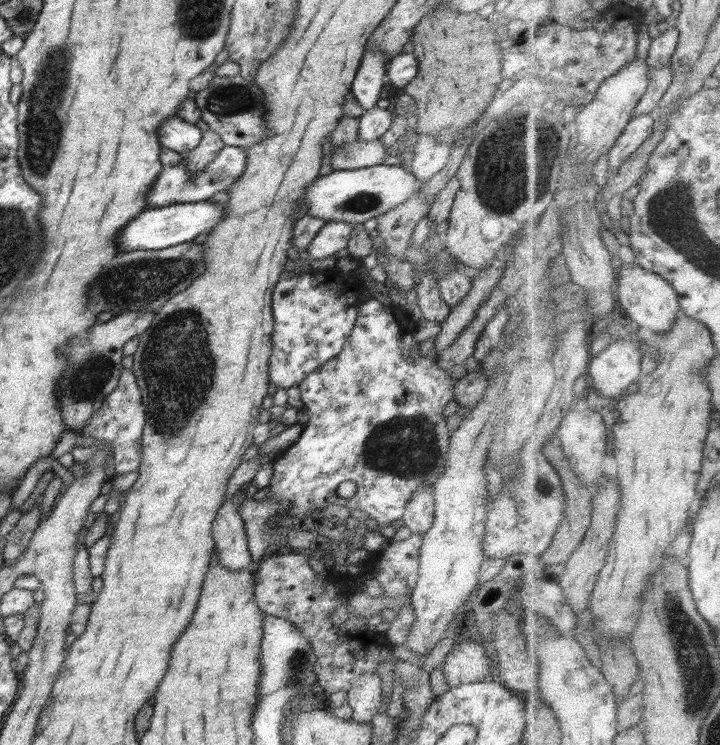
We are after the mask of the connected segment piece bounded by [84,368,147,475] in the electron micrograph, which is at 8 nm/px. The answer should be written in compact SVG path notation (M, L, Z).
M122 369L118 388L115 388L100 404L96 412L84 425L84 436L92 436L98 441L107 442L114 457L116 475L137 472L143 459L142 433L147 423L142 393L137 385L136 375L130 369Z

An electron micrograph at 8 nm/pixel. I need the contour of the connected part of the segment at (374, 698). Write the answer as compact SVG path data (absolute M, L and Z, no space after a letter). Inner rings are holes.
M373 672L362 673L347 692L347 706L353 711L352 720L358 724L371 723L382 706L381 677Z

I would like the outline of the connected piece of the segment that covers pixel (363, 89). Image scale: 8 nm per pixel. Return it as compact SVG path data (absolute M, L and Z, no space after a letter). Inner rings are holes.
M369 50L362 57L350 85L350 93L365 111L382 101L380 92L387 83L387 64L388 60L381 50Z

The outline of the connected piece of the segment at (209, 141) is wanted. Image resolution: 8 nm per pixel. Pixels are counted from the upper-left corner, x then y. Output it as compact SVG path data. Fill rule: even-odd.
M209 128L203 132L200 144L194 150L184 154L187 174L191 178L197 176L197 172L202 172L225 147L220 135Z

